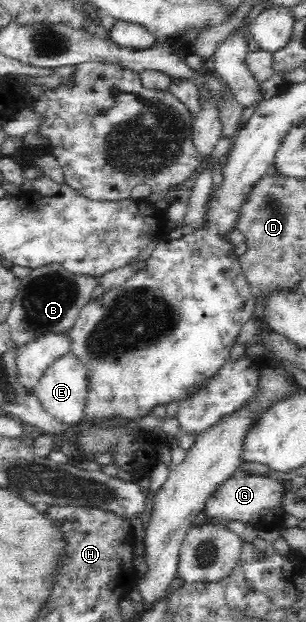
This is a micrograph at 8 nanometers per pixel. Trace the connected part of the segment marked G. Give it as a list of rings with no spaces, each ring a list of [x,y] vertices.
[[[238,467],[232,477],[222,481],[213,495],[210,495],[203,513],[209,520],[220,524],[241,521],[258,529],[277,528],[282,526],[287,516],[283,508],[287,490],[282,485],[281,480],[270,479],[266,475],[253,475]]]

